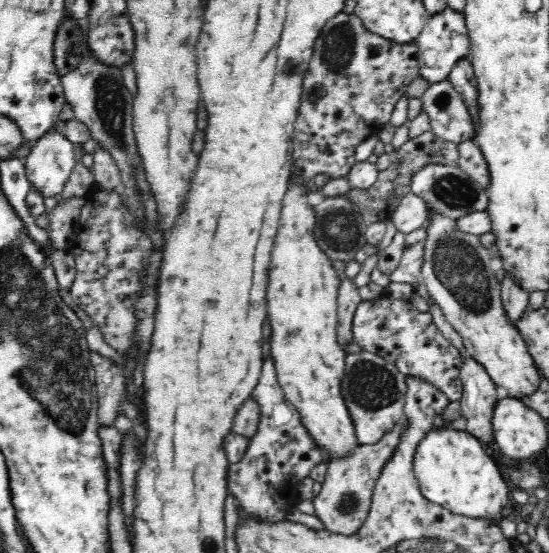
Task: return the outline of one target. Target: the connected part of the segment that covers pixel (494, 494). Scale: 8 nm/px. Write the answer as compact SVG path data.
M444 427L433 430L417 446L416 461L413 462L418 487L421 494L434 505L442 506L451 514L467 518L479 518L493 526L501 526L504 518L504 508L508 505L510 491L505 479L499 471L497 460L485 451L486 446L481 444L476 436L467 431L458 431Z

